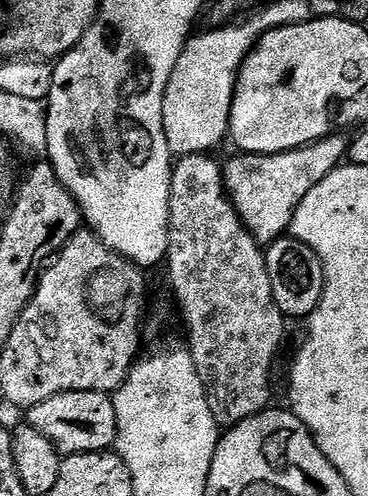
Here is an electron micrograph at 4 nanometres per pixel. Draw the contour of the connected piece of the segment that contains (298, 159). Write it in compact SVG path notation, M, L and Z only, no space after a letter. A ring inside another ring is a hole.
M336 134L288 152L274 152L264 156L258 152L235 154L228 164L222 165L227 197L257 243L266 246L288 235L293 214L297 214L297 206L301 206L305 194L309 194L309 190L313 190L321 178L344 163L348 143L346 135Z

